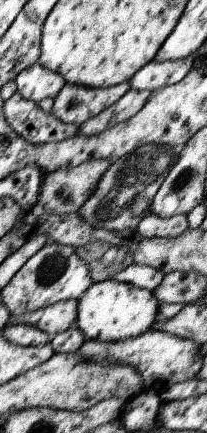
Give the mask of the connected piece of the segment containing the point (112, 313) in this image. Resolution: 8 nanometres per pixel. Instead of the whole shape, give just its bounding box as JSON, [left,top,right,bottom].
[77,278,160,341]

